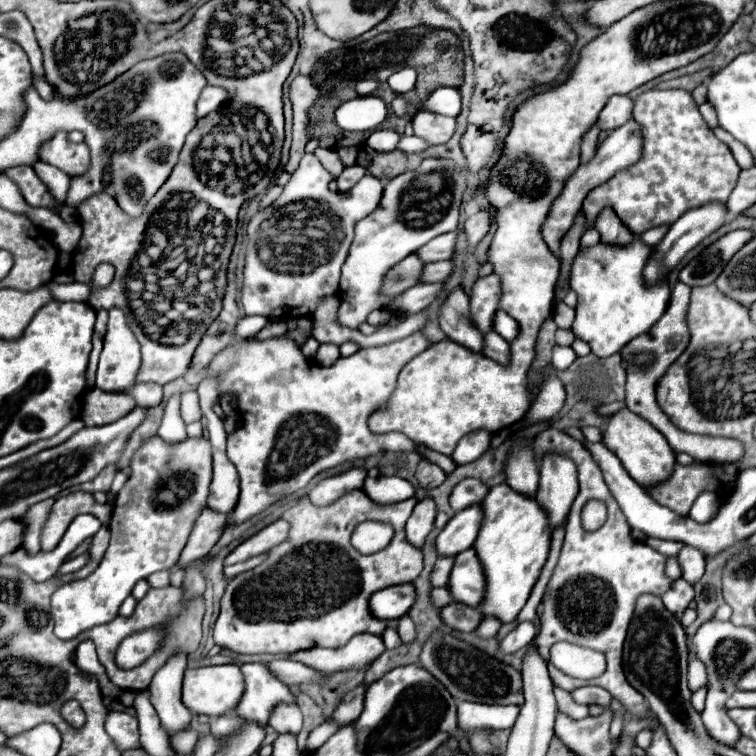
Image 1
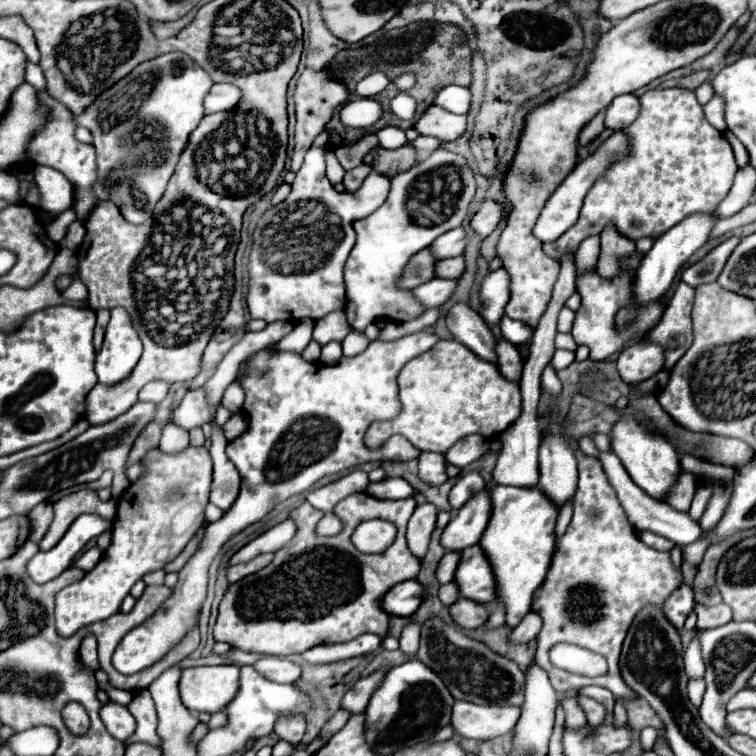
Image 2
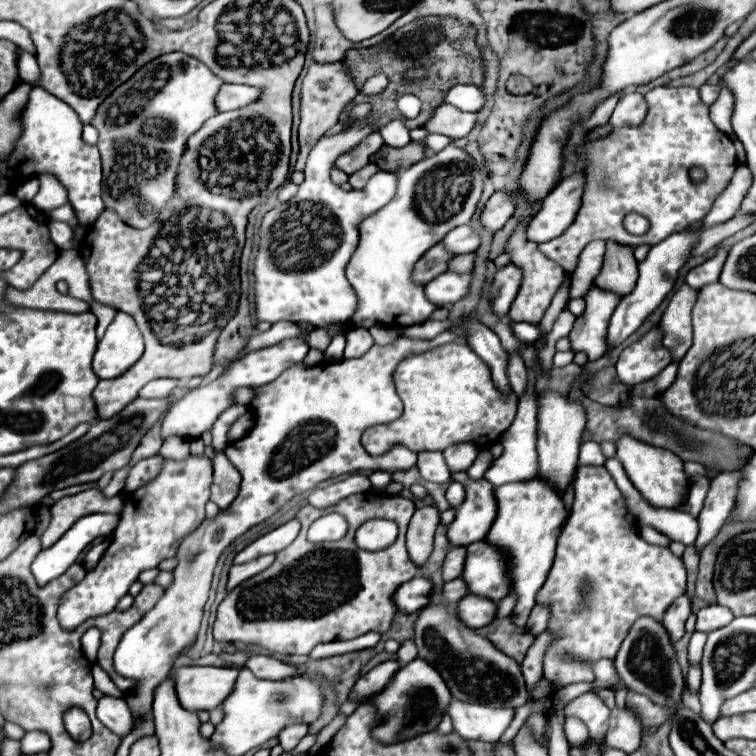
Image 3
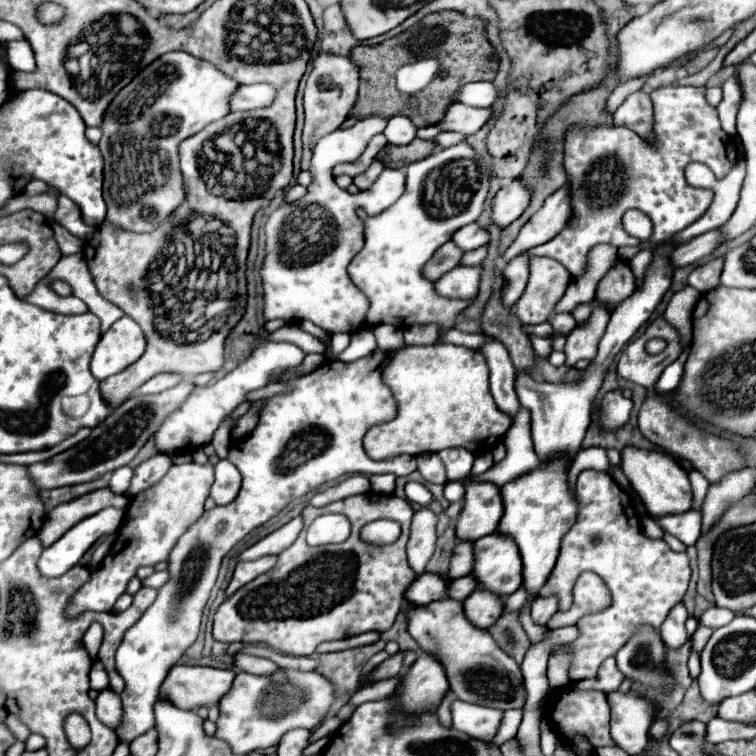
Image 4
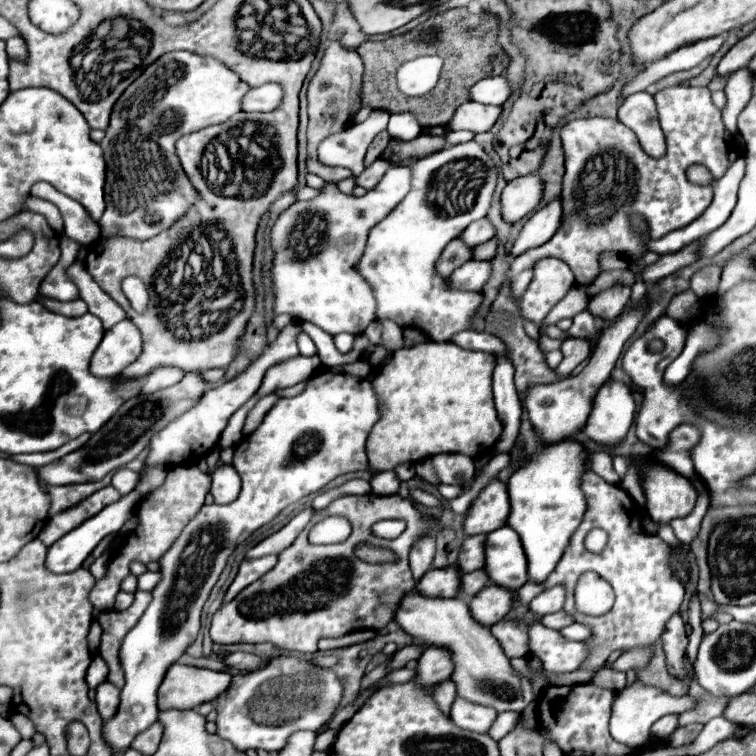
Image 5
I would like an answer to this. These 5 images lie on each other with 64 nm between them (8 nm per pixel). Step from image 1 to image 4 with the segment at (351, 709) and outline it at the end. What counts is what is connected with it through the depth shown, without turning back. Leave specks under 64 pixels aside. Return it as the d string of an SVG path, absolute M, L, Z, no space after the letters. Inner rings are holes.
M398 652L398 654L390 656L388 660L384 660L384 662L370 674L372 682L384 680L384 678L390 678L390 676L400 674L400 672L402 672L402 660L404 660L404 654L402 654L402 652Z

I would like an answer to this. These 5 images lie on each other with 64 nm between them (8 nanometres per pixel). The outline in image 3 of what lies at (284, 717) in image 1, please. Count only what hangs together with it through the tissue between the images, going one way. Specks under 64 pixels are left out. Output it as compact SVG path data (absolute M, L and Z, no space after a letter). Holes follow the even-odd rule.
M306 724L288 726L288 728L284 728L284 730L280 732L278 744L282 746L284 752L292 752L292 750L298 746L298 742L300 742L306 734L308 734L308 726L306 726Z

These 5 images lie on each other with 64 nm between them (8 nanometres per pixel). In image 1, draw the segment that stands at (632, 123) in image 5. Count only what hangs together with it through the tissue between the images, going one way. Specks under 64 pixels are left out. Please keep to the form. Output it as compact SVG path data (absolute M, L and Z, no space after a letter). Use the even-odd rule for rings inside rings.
M612 96L604 106L604 110L600 112L598 126L602 130L616 130L624 126L632 118L632 108L634 100L630 96Z

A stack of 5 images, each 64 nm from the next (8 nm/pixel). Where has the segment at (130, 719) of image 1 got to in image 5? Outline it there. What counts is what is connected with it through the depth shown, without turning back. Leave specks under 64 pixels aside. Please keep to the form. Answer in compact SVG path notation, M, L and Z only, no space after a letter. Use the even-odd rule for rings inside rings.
M104 680L96 688L96 704L98 704L98 712L104 720L112 718L118 710L118 704L120 704L120 690L112 682Z

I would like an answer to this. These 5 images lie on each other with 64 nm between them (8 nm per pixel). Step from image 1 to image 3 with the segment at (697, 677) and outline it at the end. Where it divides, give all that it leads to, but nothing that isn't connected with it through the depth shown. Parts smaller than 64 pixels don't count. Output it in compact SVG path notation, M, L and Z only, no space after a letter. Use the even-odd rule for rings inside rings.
M694 632L690 638L690 646L688 646L688 662L690 664L700 664L700 656L702 656L702 648L704 648L704 640L708 638L706 632Z

